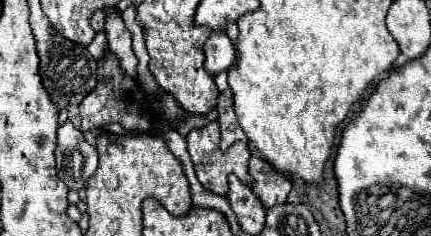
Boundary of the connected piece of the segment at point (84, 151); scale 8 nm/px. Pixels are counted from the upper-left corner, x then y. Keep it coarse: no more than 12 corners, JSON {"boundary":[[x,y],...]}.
{"boundary":[[71,122],[57,130],[57,176],[85,188],[97,150]]}

